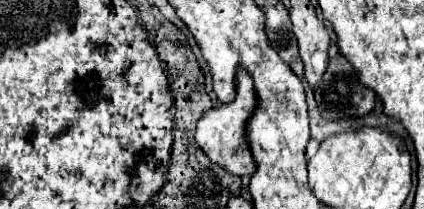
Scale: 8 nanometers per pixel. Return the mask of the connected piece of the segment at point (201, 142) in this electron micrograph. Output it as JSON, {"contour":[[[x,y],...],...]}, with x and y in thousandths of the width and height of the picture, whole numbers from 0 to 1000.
{"contour":[[[566,325],[561,373],[557,373],[557,478],[491,526],[467,574],[467,612],[462,612],[467,699],[476,708],[476,727],[491,746],[500,785],[528,804],[547,842],[590,842],[594,813],[604,813],[585,689],[575,689],[575,574],[585,565],[585,545],[594,545],[599,507],[604,507],[604,459],[594,431],[594,373],[585,364],[580,335]]]}

